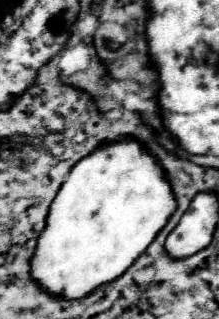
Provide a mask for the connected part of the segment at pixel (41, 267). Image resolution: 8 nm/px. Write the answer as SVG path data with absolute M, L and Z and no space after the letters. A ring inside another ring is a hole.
M133 139L121 143L101 145L95 153L83 157L67 175L57 197L53 199L45 229L37 237L35 253L29 263L29 277L33 283L53 297L83 299L97 287L121 277L135 259L151 245L155 235L165 227L175 211L175 197L171 185L163 181L163 169L141 145Z

